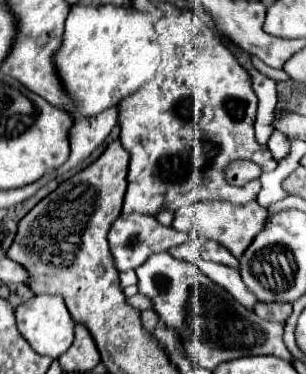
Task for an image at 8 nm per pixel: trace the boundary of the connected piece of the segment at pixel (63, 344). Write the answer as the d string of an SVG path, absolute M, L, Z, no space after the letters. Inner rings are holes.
M38 294L38 296L32 296L30 300L22 302L16 308L16 326L18 326L18 332L22 334L22 338L38 354L44 354L50 358L58 358L60 354L64 354L72 346L72 340L74 340L74 320L72 320L70 312L66 310L62 296Z

